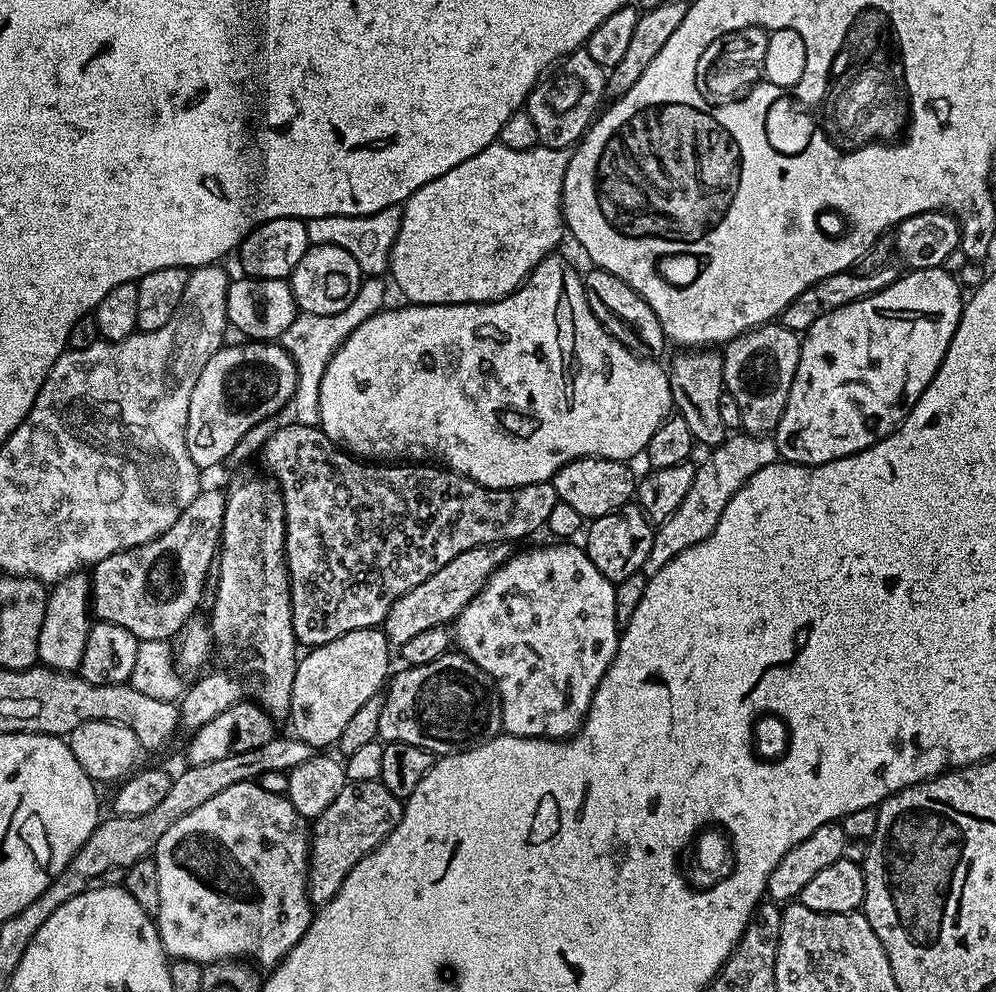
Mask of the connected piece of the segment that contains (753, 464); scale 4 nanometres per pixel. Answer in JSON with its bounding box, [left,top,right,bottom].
[642,434,780,576]

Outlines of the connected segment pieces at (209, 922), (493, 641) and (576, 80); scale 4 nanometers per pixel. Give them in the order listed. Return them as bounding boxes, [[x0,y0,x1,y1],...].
[[154,782,314,970],[454,542,618,740],[526,47,606,149]]

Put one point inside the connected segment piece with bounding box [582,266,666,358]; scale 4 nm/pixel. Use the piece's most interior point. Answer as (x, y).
(621, 311)

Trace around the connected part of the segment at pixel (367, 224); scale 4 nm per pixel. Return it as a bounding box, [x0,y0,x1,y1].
[307,204,403,277]

